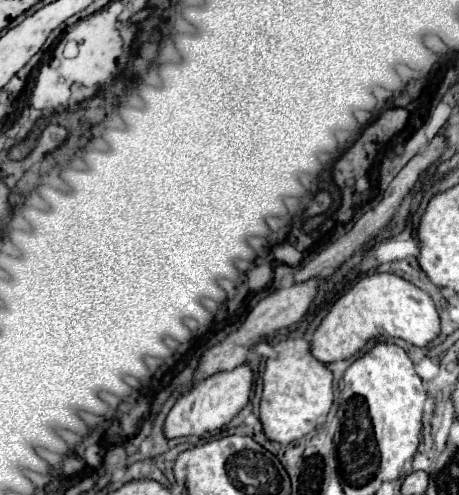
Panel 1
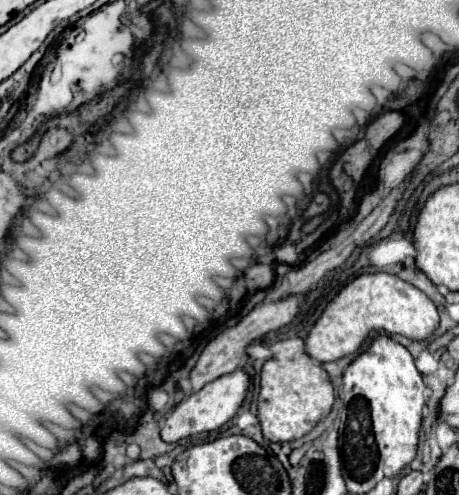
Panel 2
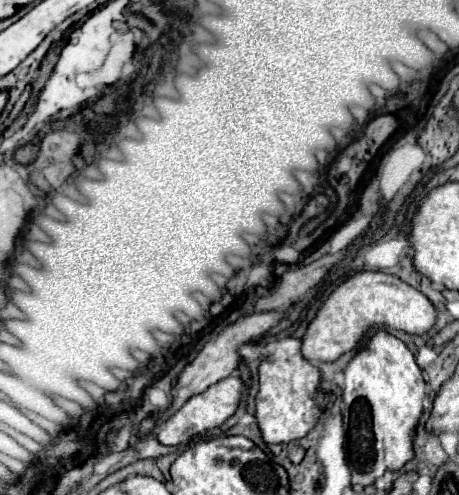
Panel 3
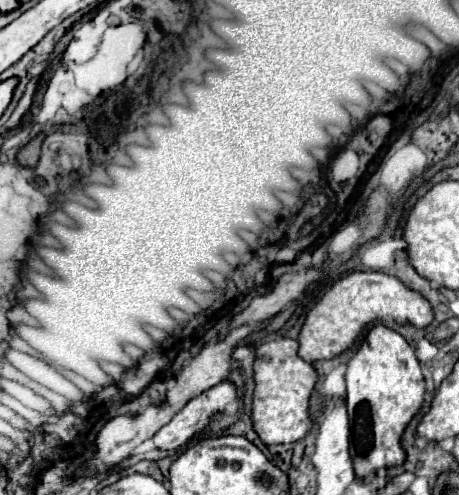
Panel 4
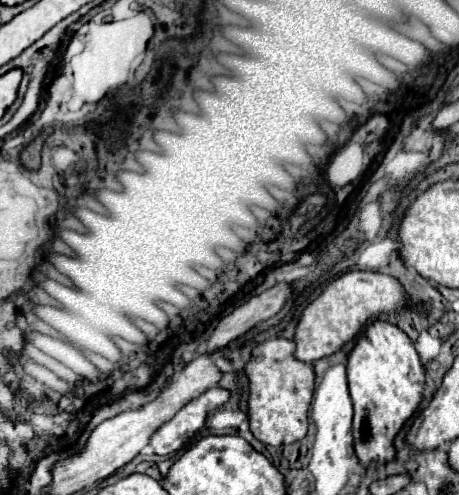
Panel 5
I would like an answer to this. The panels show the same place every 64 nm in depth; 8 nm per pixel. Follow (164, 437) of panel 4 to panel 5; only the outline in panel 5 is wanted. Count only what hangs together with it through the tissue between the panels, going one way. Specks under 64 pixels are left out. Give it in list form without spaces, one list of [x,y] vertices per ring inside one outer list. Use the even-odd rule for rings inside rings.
[[[210,388],[202,396],[188,402],[170,422],[166,422],[162,428],[158,428],[150,444],[154,446],[156,454],[172,454],[178,452],[206,422],[208,414],[220,406],[224,406],[230,400],[230,390],[226,388]]]

